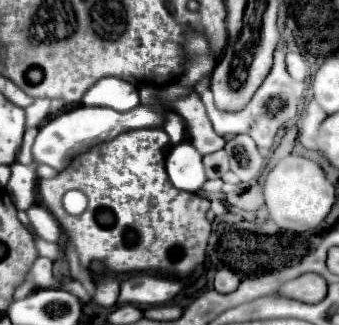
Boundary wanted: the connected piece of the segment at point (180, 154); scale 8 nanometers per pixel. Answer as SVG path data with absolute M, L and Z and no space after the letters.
M188 140L172 146L170 154L166 156L166 172L178 190L198 192L206 182L202 154L198 154Z

